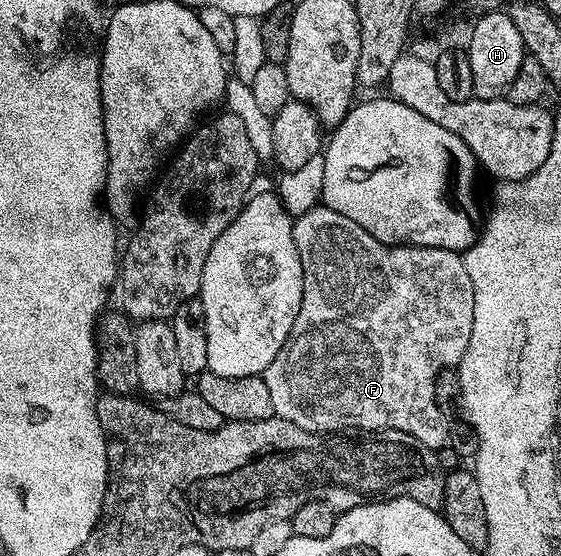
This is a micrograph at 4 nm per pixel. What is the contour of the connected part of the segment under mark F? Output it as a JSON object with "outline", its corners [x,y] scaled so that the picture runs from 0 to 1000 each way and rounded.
{"outline":[[[569,367],[558,371],[549,381],[529,387],[522,394],[524,430],[528,432],[528,453],[535,453],[535,475],[538,477],[538,495],[542,496],[542,532],[535,540],[535,561],[528,561],[528,583],[520,583],[520,597],[513,597],[513,612],[506,612],[506,619],[499,626],[499,633],[492,640],[492,647],[485,647],[485,655],[478,655],[472,669],[472,683],[478,691],[478,705],[485,710],[485,734],[490,746],[506,755],[513,755],[520,763],[528,763],[535,770],[542,770],[558,781],[601,781],[604,777],[672,777],[676,773],[701,773],[704,782],[722,784],[740,795],[756,799],[770,811],[784,808],[799,795],[802,788],[804,761],[797,759],[795,750],[784,741],[784,734],[777,727],[777,683],[781,671],[788,665],[815,662],[822,651],[827,633],[834,633],[834,612],[841,612],[841,568],[845,567],[845,527],[841,525],[841,502],[834,498],[834,482],[827,475],[824,457],[815,450],[793,450],[791,446],[770,446],[768,442],[727,442],[722,439],[695,441],[677,432],[670,432],[670,424],[663,424],[656,417],[649,417],[649,410],[642,410],[642,403],[627,403],[627,396],[620,396],[620,388],[606,388],[606,381],[599,381],[588,371]]]}

